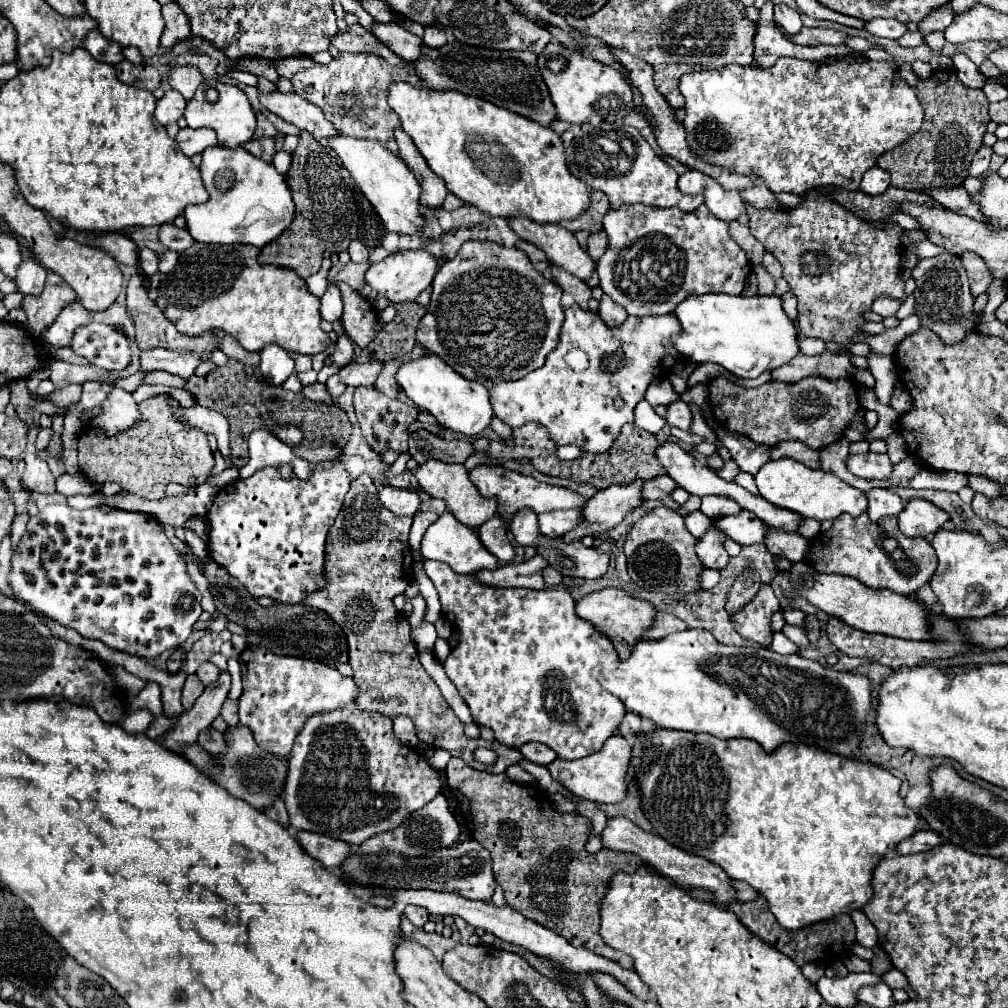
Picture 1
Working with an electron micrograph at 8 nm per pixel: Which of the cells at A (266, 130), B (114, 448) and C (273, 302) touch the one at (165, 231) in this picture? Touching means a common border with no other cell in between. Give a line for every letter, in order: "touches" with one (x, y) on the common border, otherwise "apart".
A: apart
B: apart
C: touches (187, 247)

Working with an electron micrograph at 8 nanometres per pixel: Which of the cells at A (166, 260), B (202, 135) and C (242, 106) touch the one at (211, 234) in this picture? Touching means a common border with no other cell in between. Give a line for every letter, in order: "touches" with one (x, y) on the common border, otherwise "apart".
A: apart
B: touches (209, 146)
C: touches (228, 147)

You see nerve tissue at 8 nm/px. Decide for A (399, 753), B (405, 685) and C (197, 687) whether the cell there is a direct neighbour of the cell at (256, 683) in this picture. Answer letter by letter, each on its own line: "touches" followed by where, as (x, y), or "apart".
A: touches (310, 716)
B: touches (356, 686)
C: apart

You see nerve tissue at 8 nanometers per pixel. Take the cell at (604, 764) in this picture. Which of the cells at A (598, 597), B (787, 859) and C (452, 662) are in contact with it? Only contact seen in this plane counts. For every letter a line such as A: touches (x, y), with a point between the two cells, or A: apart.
A: apart
B: touches (629, 759)
C: touches (590, 753)

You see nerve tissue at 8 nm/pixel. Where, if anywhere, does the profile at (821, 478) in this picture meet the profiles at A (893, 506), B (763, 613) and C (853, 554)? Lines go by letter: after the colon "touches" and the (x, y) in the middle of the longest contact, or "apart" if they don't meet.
A: touches (867, 502)
B: apart
C: touches (849, 514)

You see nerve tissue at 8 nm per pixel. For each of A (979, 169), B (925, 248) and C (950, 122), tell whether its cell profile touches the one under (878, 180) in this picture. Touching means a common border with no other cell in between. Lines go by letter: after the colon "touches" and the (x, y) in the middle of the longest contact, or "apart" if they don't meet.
A: apart
B: apart
C: touches (886, 172)

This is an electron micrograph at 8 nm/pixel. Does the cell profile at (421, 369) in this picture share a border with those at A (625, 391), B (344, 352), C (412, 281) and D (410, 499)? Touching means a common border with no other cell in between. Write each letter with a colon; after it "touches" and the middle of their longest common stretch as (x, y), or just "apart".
A: touches (490, 401)
B: apart
C: apart
D: apart

